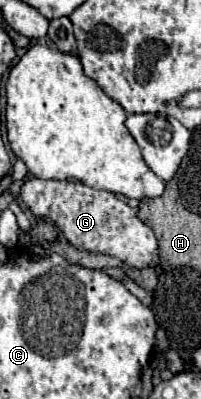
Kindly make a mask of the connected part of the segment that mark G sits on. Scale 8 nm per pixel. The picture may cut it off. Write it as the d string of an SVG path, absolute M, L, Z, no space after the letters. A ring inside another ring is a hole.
M32 178L22 186L20 200L34 212L34 216L52 220L64 238L78 248L116 256L130 268L146 268L158 254L158 240L154 232L112 192L94 190L82 182Z

